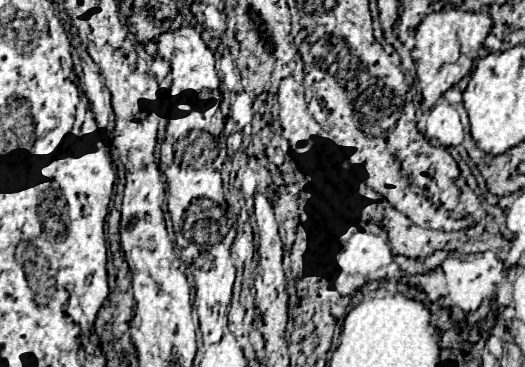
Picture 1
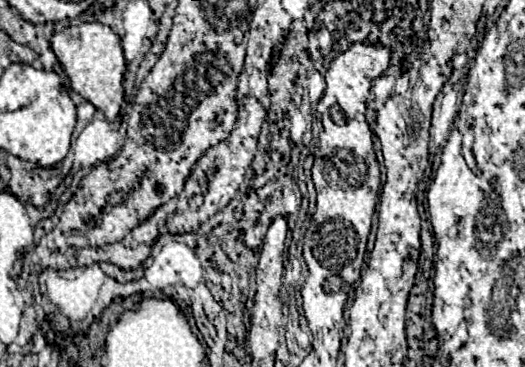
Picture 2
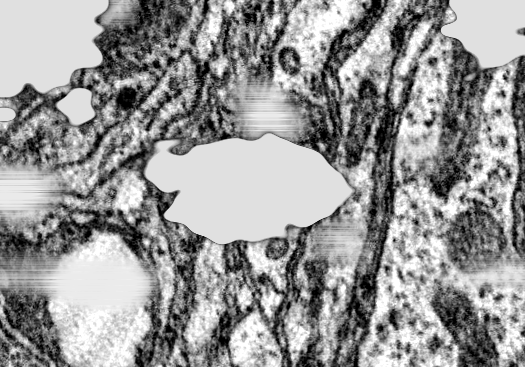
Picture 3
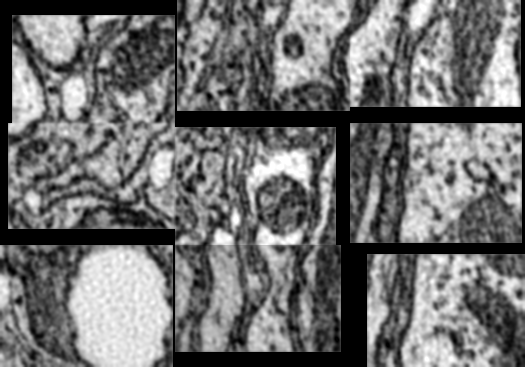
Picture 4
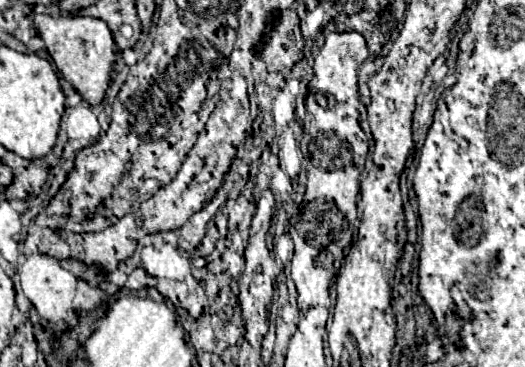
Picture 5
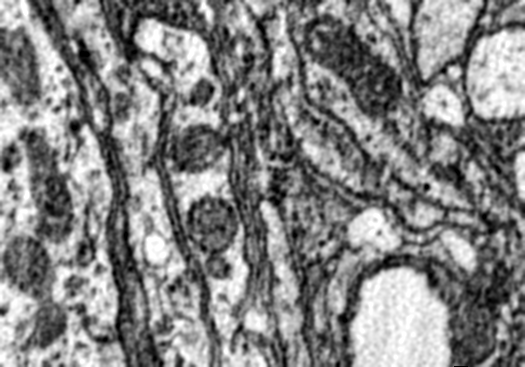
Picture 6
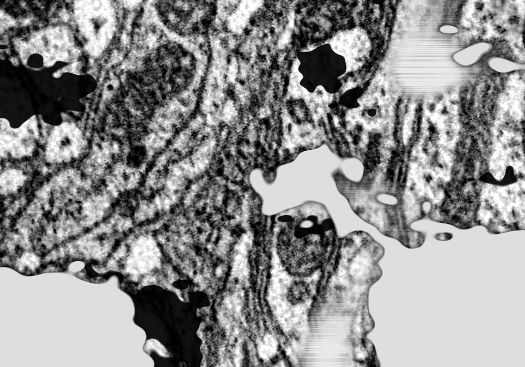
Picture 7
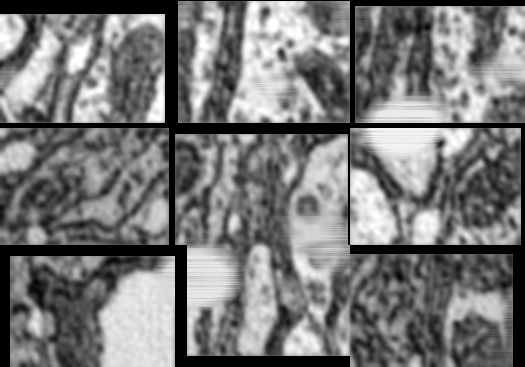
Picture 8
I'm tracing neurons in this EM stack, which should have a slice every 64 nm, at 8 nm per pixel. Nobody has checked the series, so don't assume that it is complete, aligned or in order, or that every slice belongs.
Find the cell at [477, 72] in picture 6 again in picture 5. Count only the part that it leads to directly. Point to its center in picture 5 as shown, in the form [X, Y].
[19, 103]

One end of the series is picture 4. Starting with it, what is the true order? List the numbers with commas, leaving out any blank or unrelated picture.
4, 8, 3, 7, 6, 2, 1, 5

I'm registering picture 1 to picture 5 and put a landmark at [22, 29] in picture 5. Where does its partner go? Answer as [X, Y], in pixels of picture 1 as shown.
[502, 29]

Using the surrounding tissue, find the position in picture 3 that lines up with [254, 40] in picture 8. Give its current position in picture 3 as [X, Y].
[391, 273]

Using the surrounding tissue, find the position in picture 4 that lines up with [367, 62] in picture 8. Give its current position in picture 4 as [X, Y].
[331, 171]

